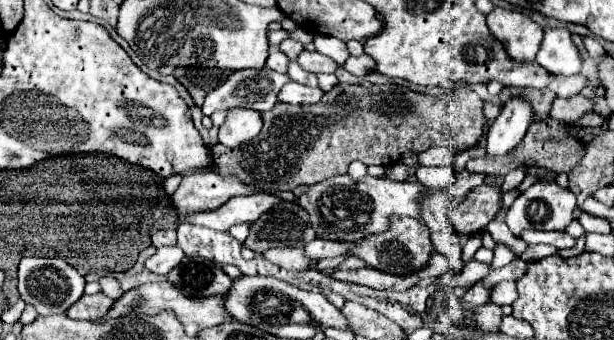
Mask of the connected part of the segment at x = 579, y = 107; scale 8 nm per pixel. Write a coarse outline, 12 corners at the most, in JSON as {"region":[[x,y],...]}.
{"region":[[583,95],[555,99],[551,117],[573,121],[591,111],[593,103]]}

